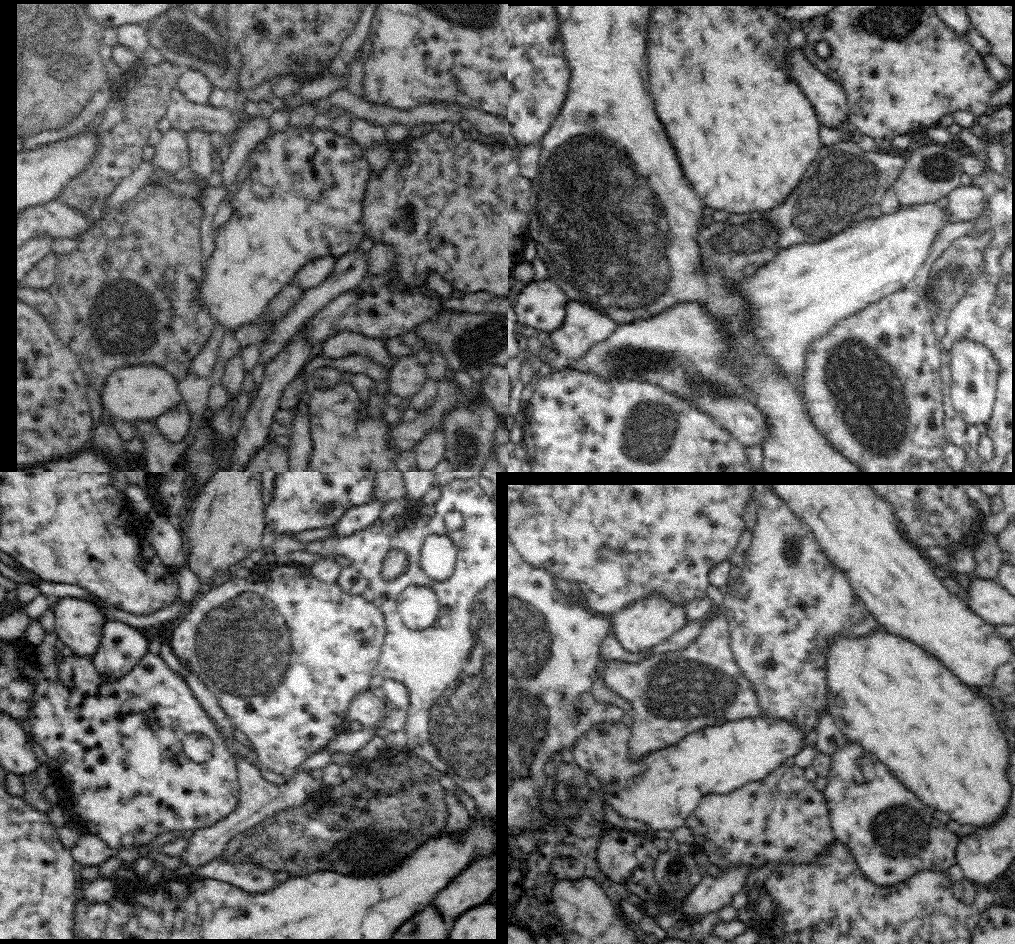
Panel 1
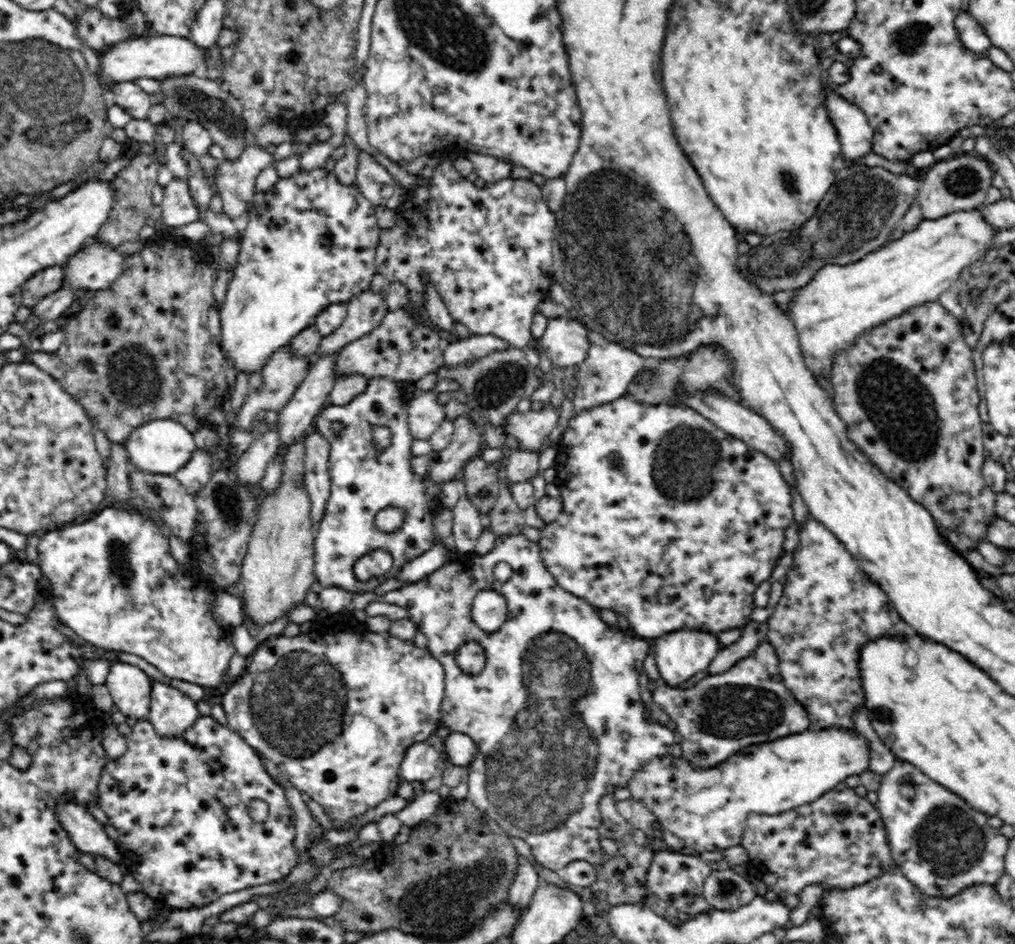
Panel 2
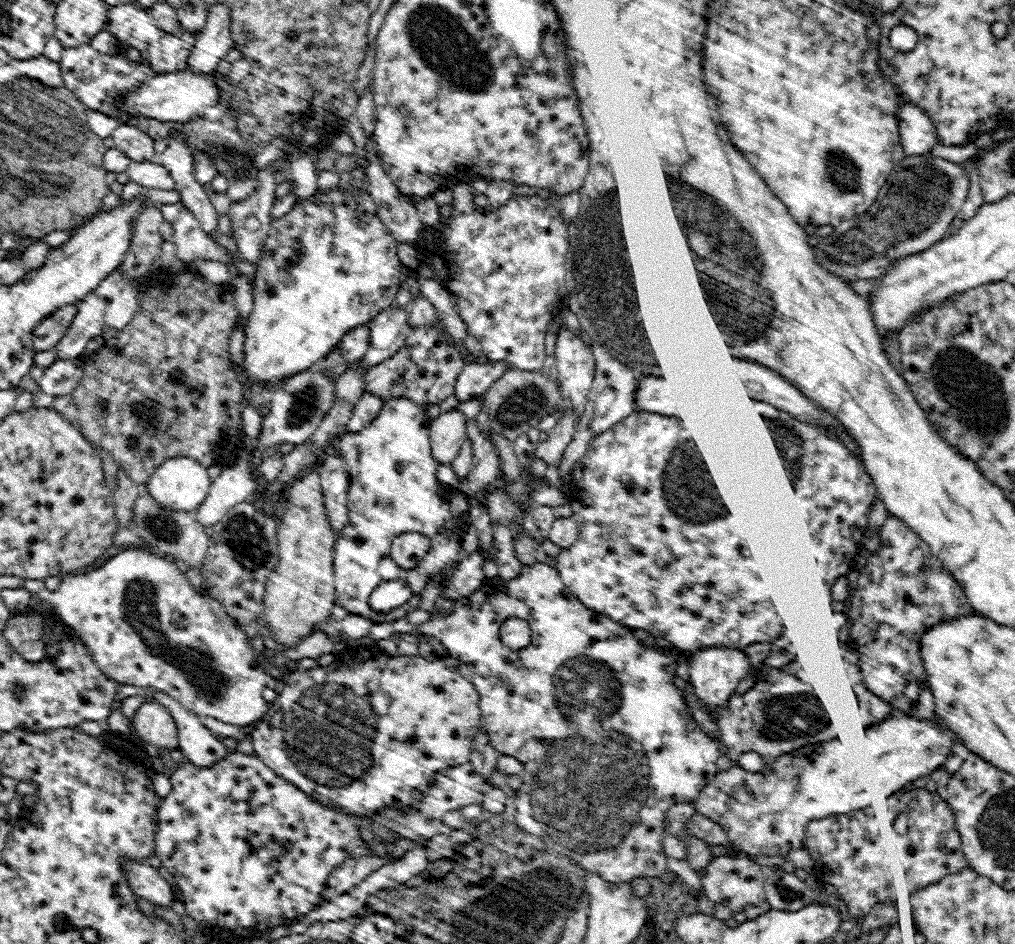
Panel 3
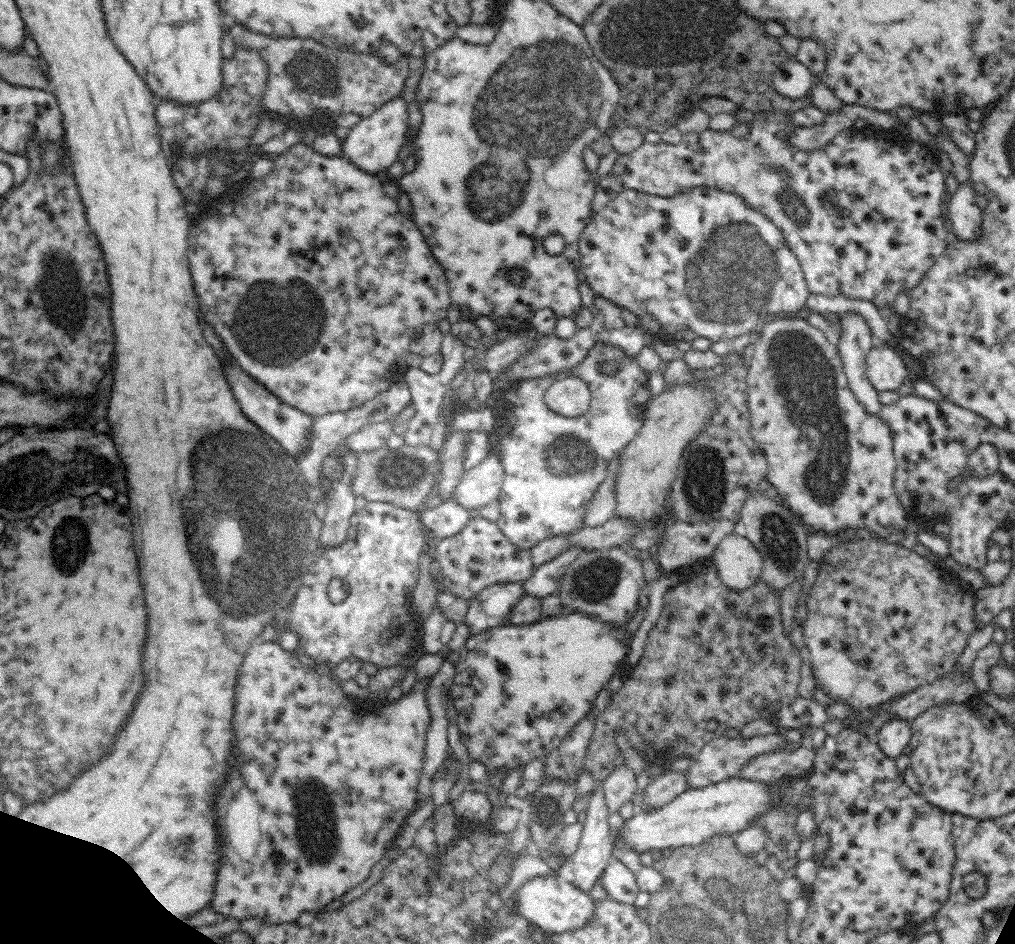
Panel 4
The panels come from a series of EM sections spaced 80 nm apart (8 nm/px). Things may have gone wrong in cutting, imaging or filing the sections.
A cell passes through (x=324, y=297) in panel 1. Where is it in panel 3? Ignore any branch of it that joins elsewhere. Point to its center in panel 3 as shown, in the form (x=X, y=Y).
(x=389, y=332)

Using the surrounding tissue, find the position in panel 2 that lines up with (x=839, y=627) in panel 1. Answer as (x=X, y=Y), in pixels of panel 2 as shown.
(x=881, y=643)

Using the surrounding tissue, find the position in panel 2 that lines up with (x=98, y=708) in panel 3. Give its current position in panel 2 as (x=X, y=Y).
(x=68, y=662)

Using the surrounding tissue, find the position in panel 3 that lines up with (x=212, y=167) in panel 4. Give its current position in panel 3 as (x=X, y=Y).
(x=887, y=565)

